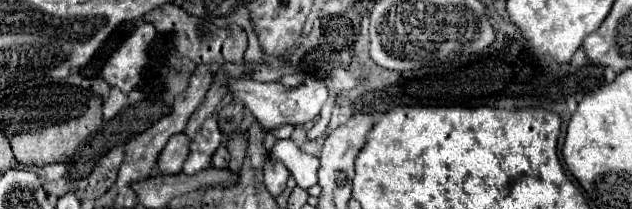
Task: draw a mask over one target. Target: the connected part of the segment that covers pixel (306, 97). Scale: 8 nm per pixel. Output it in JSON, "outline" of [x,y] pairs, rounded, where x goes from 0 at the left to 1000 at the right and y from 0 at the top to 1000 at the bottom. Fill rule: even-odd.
{"outline":[[[487,364],[475,421],[462,426],[446,411],[443,392],[415,402],[415,392],[396,383],[396,373],[364,373],[358,402],[367,421],[362,435],[370,478],[392,512],[399,550],[422,622],[448,593],[472,598],[497,579],[506,555],[506,526],[509,526],[513,488],[519,478],[519,421],[516,421],[513,383],[495,364]]]}

